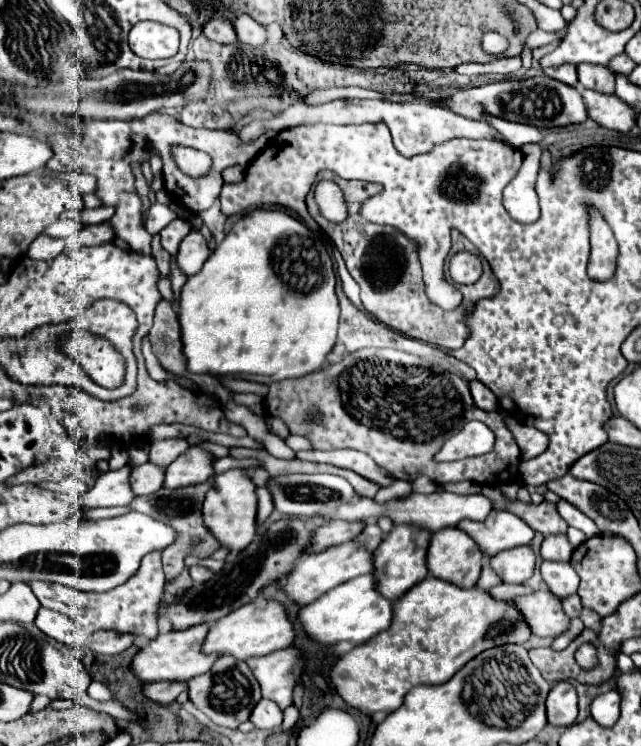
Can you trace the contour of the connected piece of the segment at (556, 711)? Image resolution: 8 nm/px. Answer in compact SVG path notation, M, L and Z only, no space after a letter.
M556 684L546 700L546 716L552 726L572 726L578 716L578 698L570 684Z

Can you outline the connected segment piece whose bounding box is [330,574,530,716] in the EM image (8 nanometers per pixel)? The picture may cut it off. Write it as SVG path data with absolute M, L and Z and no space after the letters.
M428 574L394 602L388 630L352 648L334 664L330 682L354 710L366 716L374 712L390 714L400 708L404 694L412 686L444 684L484 648L510 642L522 644L528 638L530 628L512 602L494 600L478 588L462 590Z

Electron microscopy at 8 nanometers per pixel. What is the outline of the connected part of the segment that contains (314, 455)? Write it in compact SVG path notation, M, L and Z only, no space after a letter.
M344 448L344 450L330 450L330 452L320 452L320 450L306 450L306 452L298 452L298 458L302 460L310 460L310 462L326 462L338 468L348 468L358 472L360 476L376 482L378 486L388 486L392 484L392 476L388 476L388 472L384 472L384 468L380 468L370 456Z

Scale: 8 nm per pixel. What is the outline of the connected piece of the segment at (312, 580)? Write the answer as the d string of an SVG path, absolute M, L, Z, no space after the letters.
M350 542L350 544L340 544L340 546L328 548L324 552L300 558L300 562L294 566L294 570L286 574L286 578L284 578L286 582L282 588L292 602L296 602L298 606L306 606L306 604L312 604L314 600L318 600L330 588L334 588L346 580L352 580L356 576L370 574L370 572L372 572L372 554L366 552L362 546Z

